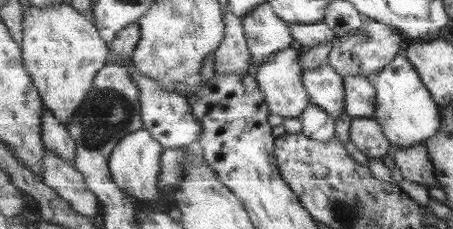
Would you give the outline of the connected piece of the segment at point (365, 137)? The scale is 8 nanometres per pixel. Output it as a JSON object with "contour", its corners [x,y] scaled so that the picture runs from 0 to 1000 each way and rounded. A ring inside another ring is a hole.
{"contour":[[[828,511],[781,515],[775,616],[810,686],[841,694],[868,659],[868,633],[848,585],[843,541]]]}

